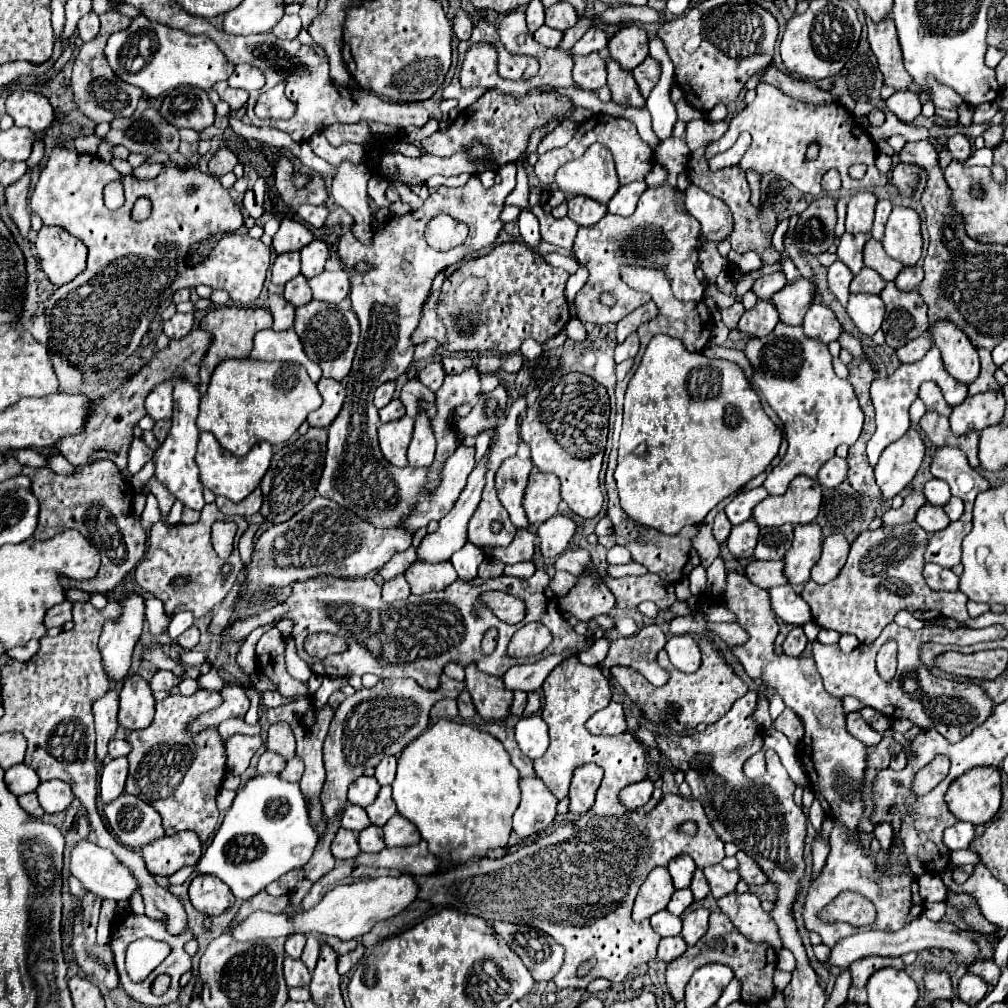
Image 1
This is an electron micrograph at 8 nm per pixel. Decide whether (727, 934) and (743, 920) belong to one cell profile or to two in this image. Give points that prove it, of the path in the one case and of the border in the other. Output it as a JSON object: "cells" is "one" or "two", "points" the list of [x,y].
{"cells":"two","points":[[716,909],[724,913],[724,916],[727,916],[728,920],[735,926],[735,929],[738,929],[749,941],[756,944],[769,944],[776,952]]}

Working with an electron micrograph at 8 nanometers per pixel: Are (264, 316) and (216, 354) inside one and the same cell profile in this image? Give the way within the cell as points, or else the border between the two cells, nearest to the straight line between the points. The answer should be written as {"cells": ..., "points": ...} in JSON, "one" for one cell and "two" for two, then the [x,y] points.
{"cells":"one","points":[[251,320]]}

